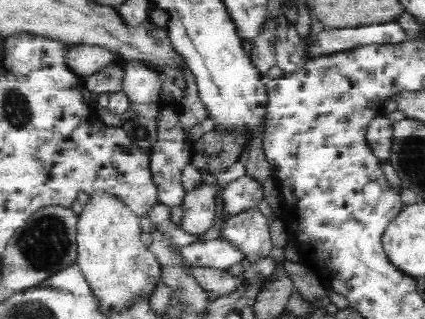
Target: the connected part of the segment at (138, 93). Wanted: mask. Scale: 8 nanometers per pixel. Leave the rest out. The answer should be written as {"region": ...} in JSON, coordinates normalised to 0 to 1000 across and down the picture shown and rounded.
{"region":[[[304,191],[292,216],[287,288],[294,307],[322,329],[374,323],[381,260],[374,229],[329,197]]]}

